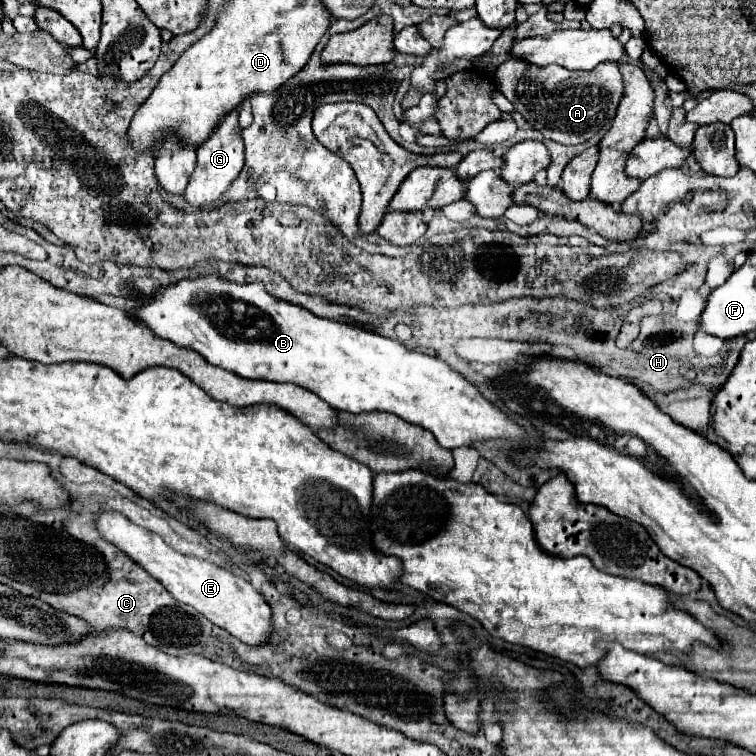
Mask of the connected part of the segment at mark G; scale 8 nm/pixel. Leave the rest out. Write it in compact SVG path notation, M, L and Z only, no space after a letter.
M234 110L228 116L224 116L224 120L218 124L218 128L212 132L212 136L202 146L196 148L196 154L198 154L196 170L184 192L184 198L190 206L194 206L194 208L216 206L220 202L222 194L234 182L234 178L238 178L238 174L244 166L244 144L242 144L240 134L236 132L236 126L238 126L238 112Z

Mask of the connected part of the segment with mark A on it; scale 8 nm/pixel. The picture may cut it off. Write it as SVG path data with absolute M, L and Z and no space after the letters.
M512 56L496 68L496 84L498 90L514 104L516 112L526 118L526 122L530 122L546 138L560 144L580 144L592 138L614 118L624 92L624 80L618 64L614 62L606 62L590 72L584 72L566 70L554 64L536 66Z

